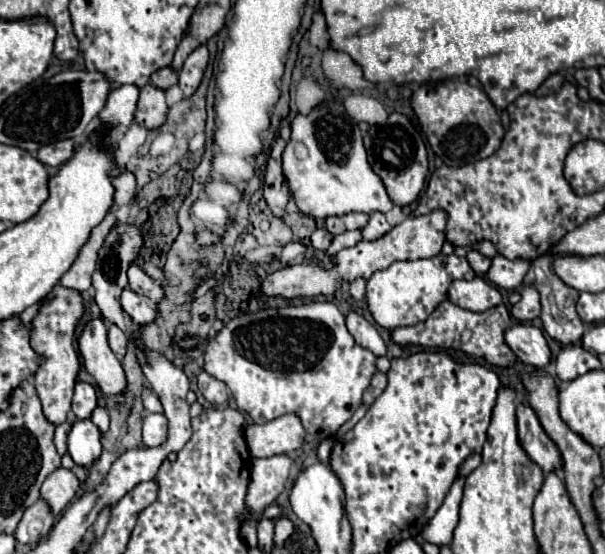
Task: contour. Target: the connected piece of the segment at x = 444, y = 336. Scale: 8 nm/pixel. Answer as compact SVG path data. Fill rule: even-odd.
M447 300L447 302L441 302L427 320L415 324L415 326L403 326L403 328L391 330L391 340L399 346L413 344L413 346L431 348L431 350L443 350L443 348L457 350L457 352L465 352L473 360L485 362L489 366L507 368L517 362L515 352L505 342L505 330L511 326L513 326L513 316L505 304L499 304L491 310L477 314L477 312L459 308Z

